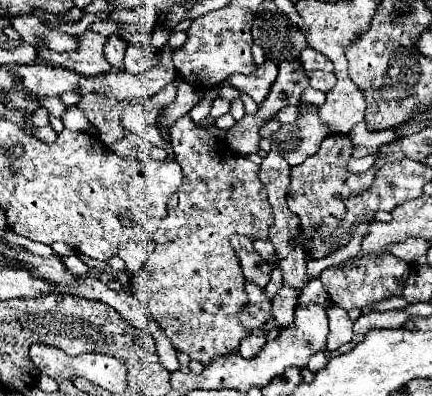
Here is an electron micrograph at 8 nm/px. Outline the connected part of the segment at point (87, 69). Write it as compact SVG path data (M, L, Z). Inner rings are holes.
M87 30L83 36L77 38L77 48L71 52L53 52L51 48L45 46L43 40L37 40L35 50L37 50L39 60L47 64L63 66L83 76L99 76L111 70L111 64L103 56L105 42L107 42L107 36Z

